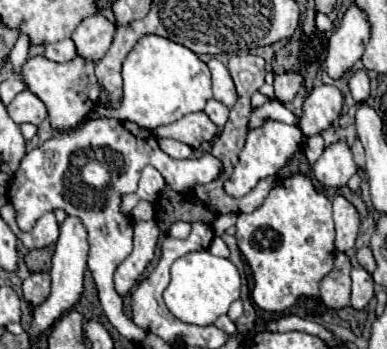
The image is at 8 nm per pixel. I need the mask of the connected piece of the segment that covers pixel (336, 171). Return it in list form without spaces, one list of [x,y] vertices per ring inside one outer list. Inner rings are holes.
[[[344,139],[334,141],[322,153],[322,157],[314,163],[314,177],[328,187],[342,187],[348,179],[358,171],[352,151]]]

